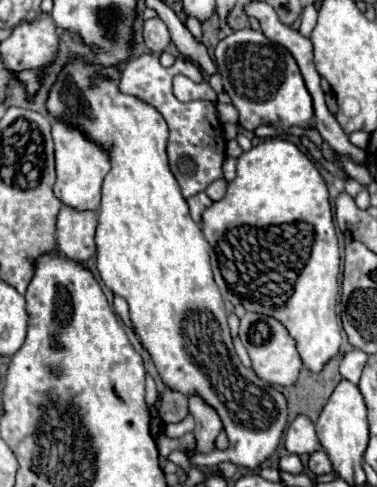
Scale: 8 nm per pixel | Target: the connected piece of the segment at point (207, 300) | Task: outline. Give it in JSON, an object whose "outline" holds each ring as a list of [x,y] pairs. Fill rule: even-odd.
{"outline":[[[72,55],[58,73],[56,83],[52,85],[46,99],[46,111],[50,119],[62,121],[82,131],[86,139],[90,139],[110,155],[112,169],[108,171],[104,181],[102,207],[98,211],[96,227],[98,273],[106,287],[114,291],[114,295],[126,299],[134,331],[152,355],[162,381],[184,395],[200,395],[218,411],[224,423],[230,446],[226,450],[216,448],[208,454],[188,453],[190,462],[210,468],[232,461],[236,465],[256,469],[276,451],[280,443],[288,421],[286,399],[278,389],[256,377],[252,369],[246,369],[242,363],[238,363],[238,355],[234,353],[232,337],[226,323],[226,307],[210,269],[208,241],[204,239],[200,225],[190,217],[186,199],[180,193],[180,185],[168,167],[168,125],[160,111],[156,111],[152,105],[134,95],[124,95],[118,91],[120,75],[120,69],[114,65],[102,67]]]}

